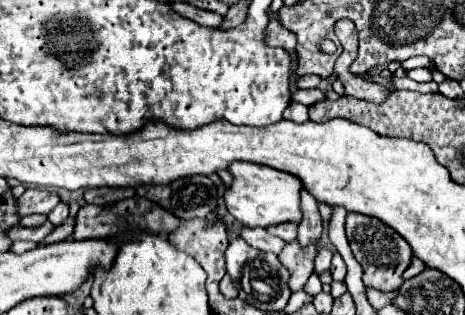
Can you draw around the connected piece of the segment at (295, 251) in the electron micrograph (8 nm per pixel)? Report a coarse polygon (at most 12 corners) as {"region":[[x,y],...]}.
{"region":[[287,243],[279,261],[291,273],[291,293],[313,273],[315,245]]}

